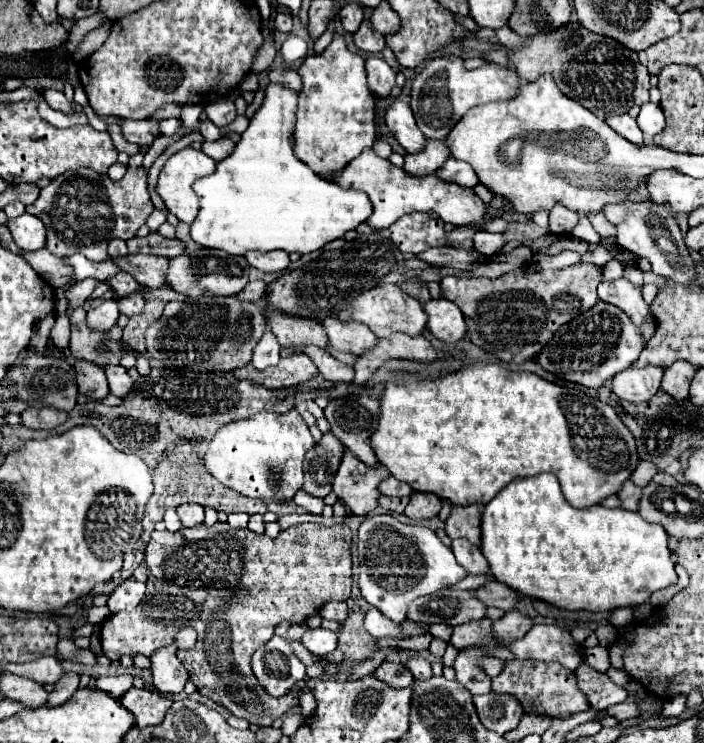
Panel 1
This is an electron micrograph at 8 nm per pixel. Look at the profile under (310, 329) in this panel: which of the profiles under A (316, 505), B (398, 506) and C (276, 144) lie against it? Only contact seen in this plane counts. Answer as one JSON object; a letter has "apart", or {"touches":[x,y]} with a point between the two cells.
{"A":"apart","B":"apart","C":"apart"}

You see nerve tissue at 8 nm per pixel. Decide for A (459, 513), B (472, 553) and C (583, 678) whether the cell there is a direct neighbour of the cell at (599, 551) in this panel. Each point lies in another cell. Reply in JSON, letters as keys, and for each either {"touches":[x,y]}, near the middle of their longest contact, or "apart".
{"A":{"touches":[480,525]},"B":{"touches":[486,560]},"C":"apart"}

